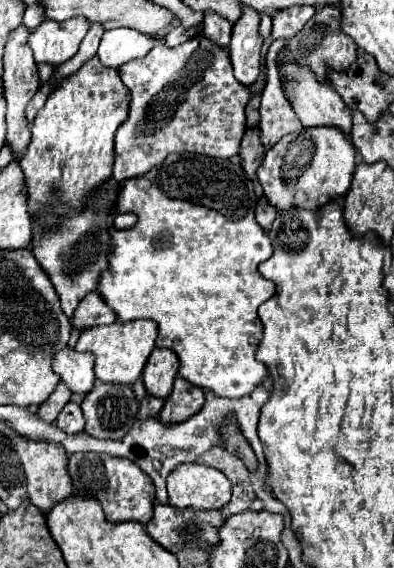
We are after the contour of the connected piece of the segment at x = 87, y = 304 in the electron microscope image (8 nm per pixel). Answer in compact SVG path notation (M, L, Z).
M90 292L76 308L72 324L78 330L90 328L90 326L104 326L116 322L116 312L104 302L104 298L98 292Z

